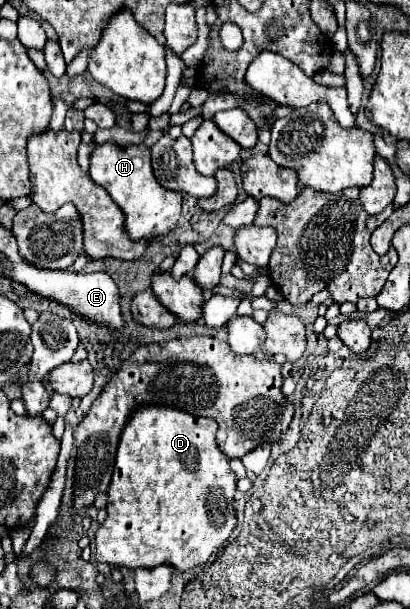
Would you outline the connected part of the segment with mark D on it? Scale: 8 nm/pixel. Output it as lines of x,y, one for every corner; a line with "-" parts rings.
139,404
139,408
135,408
135,412
131,412
131,416
129,416
129,420
127,420
127,424
121,432
121,440
119,440
119,446
117,446
117,460
115,460
113,480
111,480
109,490
107,490
107,518
95,534
95,558
97,558
97,562
117,564
117,566
125,566
125,568
131,568
131,570
155,568
159,564
171,564
177,570
191,570
195,566
205,564
209,560
209,556
223,546
223,542
231,536
231,530
237,524
235,508
233,508
237,478
229,468
227,456
219,450
219,446
215,442
215,432
217,432
217,424
215,424
213,418
197,418
193,414
187,414
187,412
175,410
175,408
167,408
167,406

